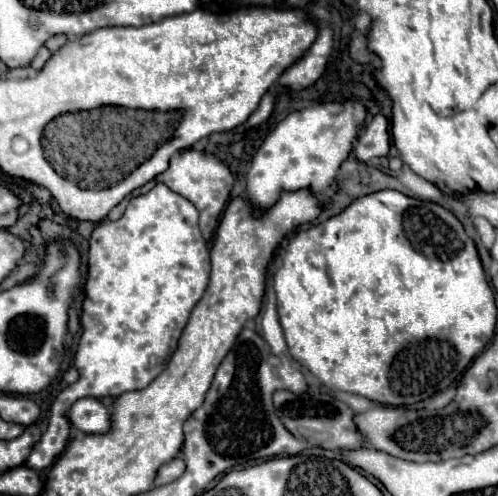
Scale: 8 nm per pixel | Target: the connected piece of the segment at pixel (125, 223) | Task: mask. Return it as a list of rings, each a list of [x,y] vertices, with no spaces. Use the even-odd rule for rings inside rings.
[[[159,182],[147,194],[131,198],[125,214],[119,220],[105,220],[93,230],[89,240],[89,278],[85,284],[81,314],[83,332],[75,352],[75,368],[79,370],[79,380],[61,390],[59,398],[53,402],[47,430],[25,460],[27,468],[47,470],[63,452],[69,436],[69,421],[65,419],[65,412],[75,400],[85,396],[115,398],[129,390],[141,390],[165,368],[169,356],[177,348],[177,340],[189,320],[193,306],[201,300],[209,282],[209,246],[201,236],[197,218],[197,208],[189,200],[173,194],[165,184]]]

